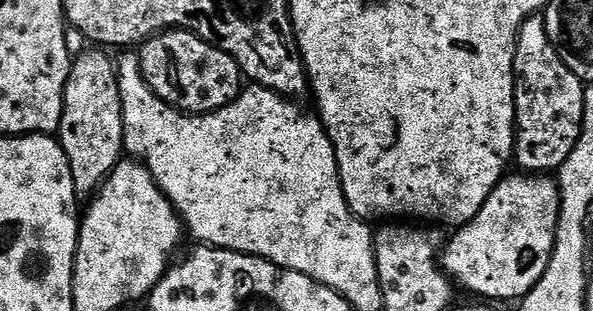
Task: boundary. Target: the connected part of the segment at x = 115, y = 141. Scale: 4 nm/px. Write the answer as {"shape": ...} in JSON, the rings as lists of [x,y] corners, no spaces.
{"shape":[[[92,46],[89,49],[89,52],[77,55],[72,61],[58,133],[62,150],[70,162],[74,190],[80,198],[95,196],[125,155],[124,115],[116,73],[117,61],[111,60],[107,56],[109,53],[99,47]]]}

